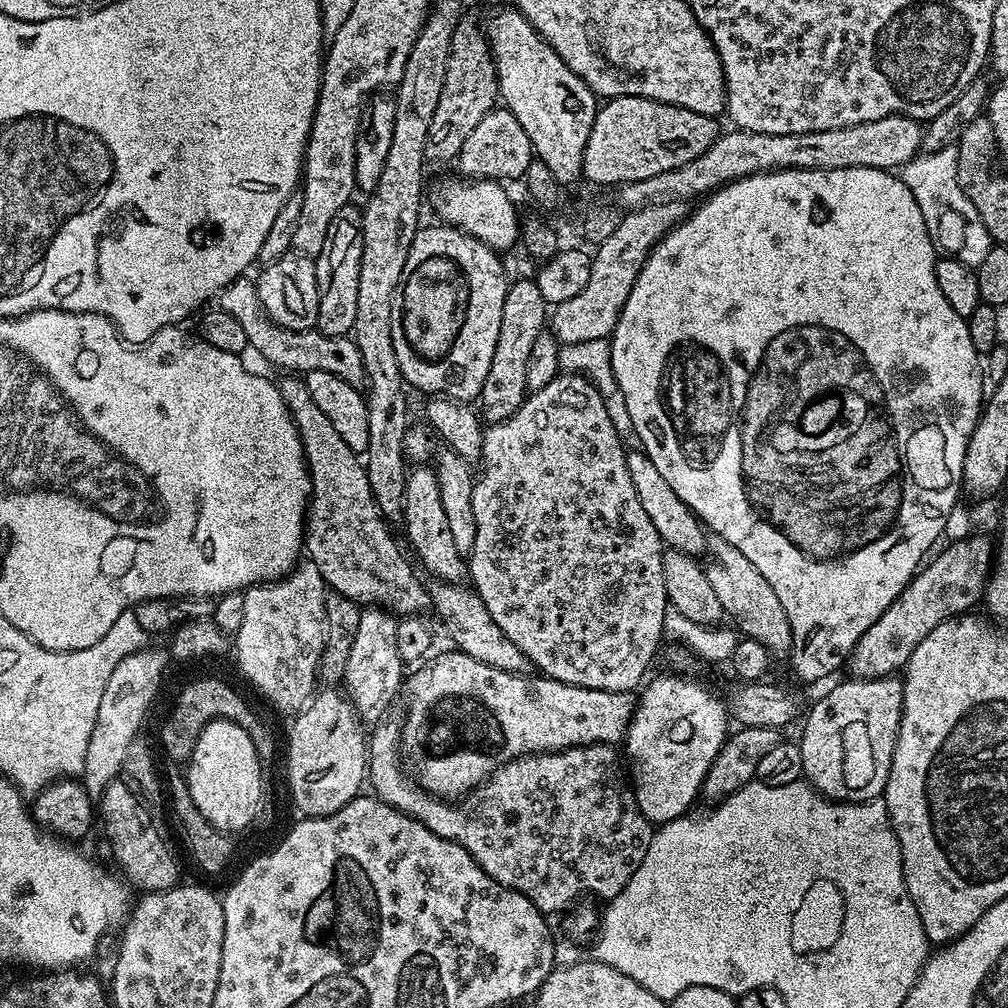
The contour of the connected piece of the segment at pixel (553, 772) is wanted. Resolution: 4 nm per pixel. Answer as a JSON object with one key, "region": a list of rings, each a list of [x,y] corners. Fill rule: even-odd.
{"region":[[[385,718],[375,725],[366,744],[366,780],[371,795],[394,806],[394,810],[413,816],[443,840],[465,848],[474,862],[494,878],[494,882],[530,898],[540,912],[563,913],[584,897],[600,902],[613,900],[622,886],[630,882],[642,858],[646,858],[654,828],[638,806],[633,785],[626,779],[622,767],[621,753],[613,745],[581,744],[578,748],[563,748],[561,752],[518,756],[502,765],[490,779],[482,781],[468,795],[449,802],[424,791],[408,775],[400,759],[401,721],[392,719]]]}

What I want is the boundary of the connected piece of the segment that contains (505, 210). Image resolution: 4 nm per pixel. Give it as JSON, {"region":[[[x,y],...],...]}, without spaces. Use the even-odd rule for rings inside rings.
{"region":[[[455,179],[442,181],[436,192],[436,212],[444,219],[441,221],[445,225],[462,229],[466,234],[497,250],[517,243],[521,221],[518,216],[516,220],[516,208],[504,189],[507,187],[498,180]]]}

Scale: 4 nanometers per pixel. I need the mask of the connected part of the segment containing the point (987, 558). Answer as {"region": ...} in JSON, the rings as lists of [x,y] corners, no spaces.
{"region":[[[971,534],[946,544],[944,549],[941,547],[917,571],[900,597],[882,614],[882,618],[878,618],[878,622],[874,622],[874,626],[862,634],[850,657],[853,677],[873,680],[879,676],[899,673],[907,665],[918,642],[922,642],[922,638],[926,638],[934,626],[954,616],[971,613],[975,609],[972,607],[983,601],[984,588],[988,584],[988,573],[992,571],[994,559],[993,537]]]}

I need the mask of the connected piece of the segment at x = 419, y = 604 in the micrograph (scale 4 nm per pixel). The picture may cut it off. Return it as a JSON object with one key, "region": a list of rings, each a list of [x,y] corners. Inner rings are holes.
{"region":[[[288,374],[283,378],[285,380],[279,381],[278,387],[284,405],[296,424],[302,442],[304,460],[308,463],[308,477],[312,480],[312,494],[308,501],[304,534],[307,559],[312,560],[314,566],[318,566],[318,574],[324,576],[325,585],[331,591],[350,598],[355,604],[379,606],[391,610],[400,618],[427,613],[430,608],[427,587],[422,580],[420,584],[415,570],[412,569],[413,561],[411,559],[408,561],[400,553],[400,548],[396,545],[391,530],[388,529],[391,527],[382,519],[380,507],[377,506],[374,494],[370,490],[368,469],[362,463],[361,457],[354,450],[350,450],[346,442],[342,442],[342,437],[334,431],[334,426],[330,426],[326,414],[318,410],[314,398],[310,398],[310,390],[306,390],[304,379],[296,374]]]}

